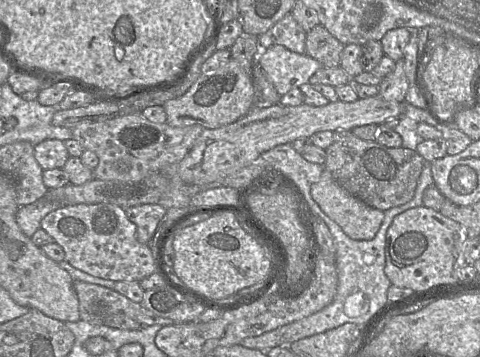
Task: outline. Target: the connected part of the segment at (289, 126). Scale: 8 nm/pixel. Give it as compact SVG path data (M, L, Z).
M380 95L358 98L354 102L341 100L324 106L302 103L284 106L252 107L237 121L215 129L204 129L186 156L174 168L186 184L204 185L222 180L228 175L252 164L259 156L280 144L292 143L298 138L309 138L320 131L345 131L358 126L387 122L402 114L402 103L387 101Z

